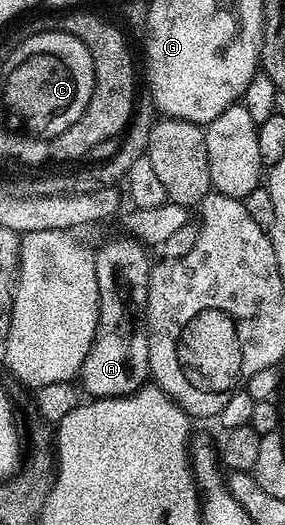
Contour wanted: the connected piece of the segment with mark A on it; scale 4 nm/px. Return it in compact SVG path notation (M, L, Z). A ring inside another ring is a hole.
M126 238L111 239L108 243L101 244L99 252L96 250L93 255L97 273L97 289L99 290L99 316L97 317L97 329L93 332L91 352L85 357L77 376L82 390L86 394L88 391L88 396L91 399L112 399L122 395L132 395L148 382L151 374L145 312L147 309L147 286L153 259L147 256L148 248L138 239Z

